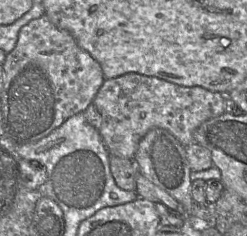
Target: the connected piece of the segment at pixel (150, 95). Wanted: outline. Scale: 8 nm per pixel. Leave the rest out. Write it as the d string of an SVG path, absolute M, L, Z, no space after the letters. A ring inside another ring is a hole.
M134 72L105 79L94 100L101 115L99 134L109 152L134 160L140 140L153 128L169 131L183 146L194 143L194 132L205 121L226 112L226 95L201 86L186 87Z

